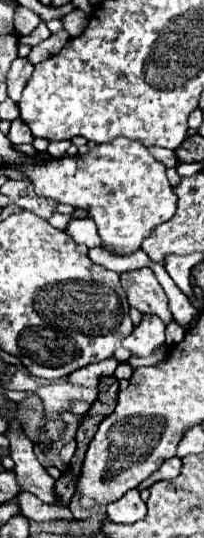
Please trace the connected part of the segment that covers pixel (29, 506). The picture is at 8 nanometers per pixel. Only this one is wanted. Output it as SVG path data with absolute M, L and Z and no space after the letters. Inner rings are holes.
M27 491L17 495L17 499L19 499L21 513L29 521L71 521L73 519L73 515L67 507L59 509L59 507L53 507L53 505L45 505L35 495L31 495Z

